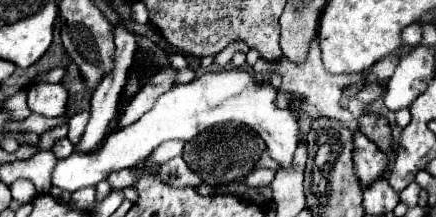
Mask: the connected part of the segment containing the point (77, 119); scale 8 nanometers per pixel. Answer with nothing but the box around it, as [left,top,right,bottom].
[67,111,89,144]

